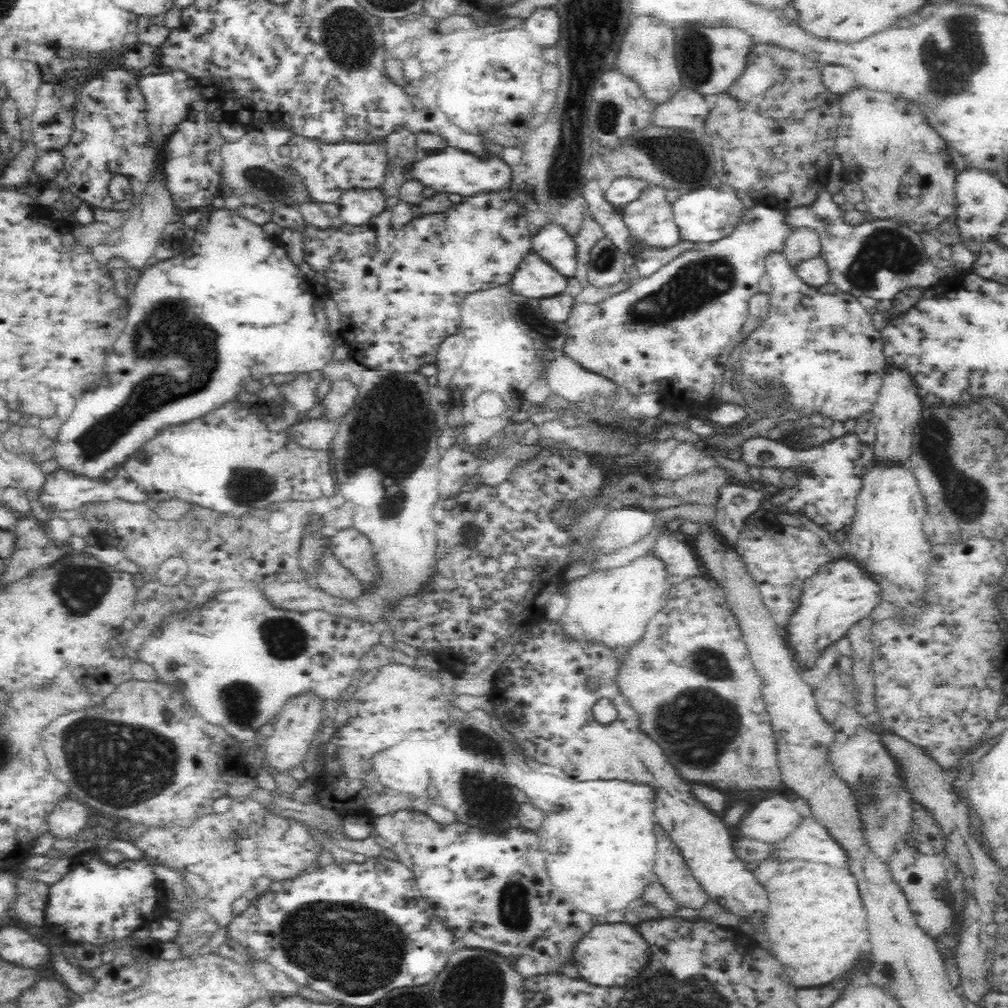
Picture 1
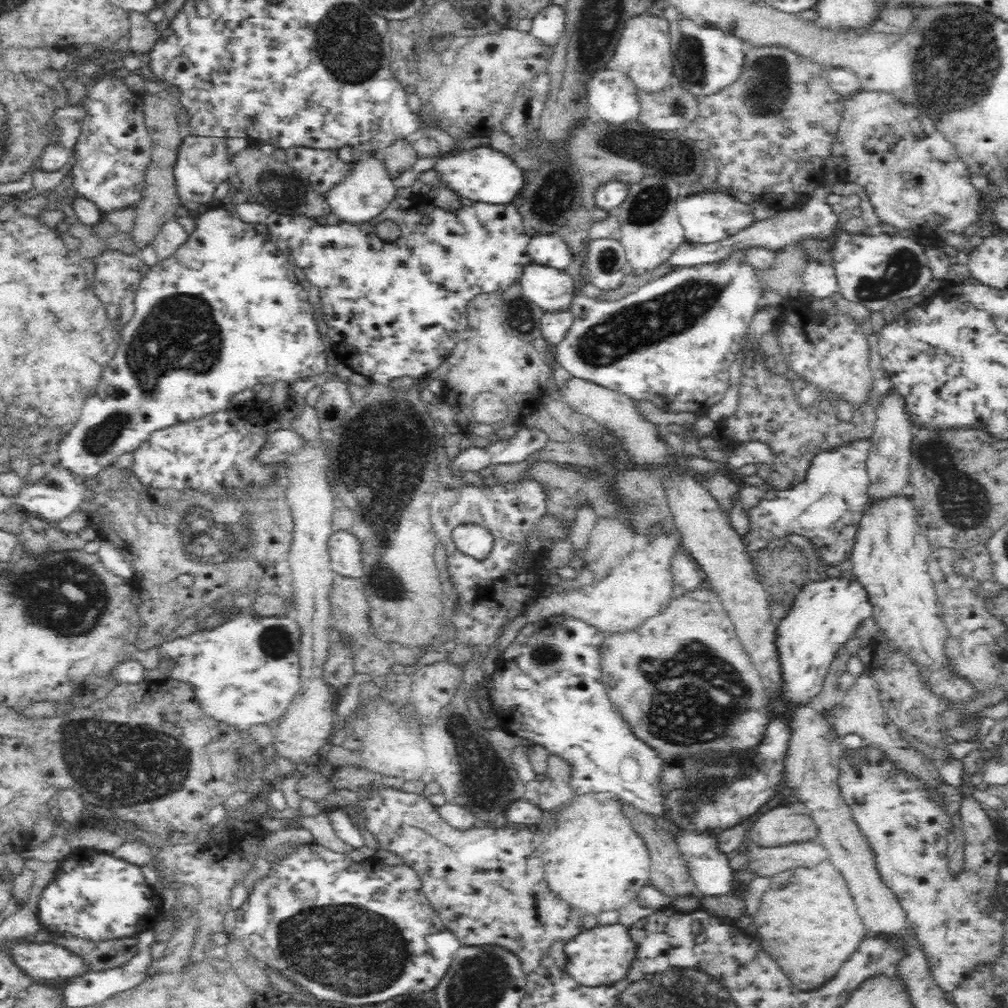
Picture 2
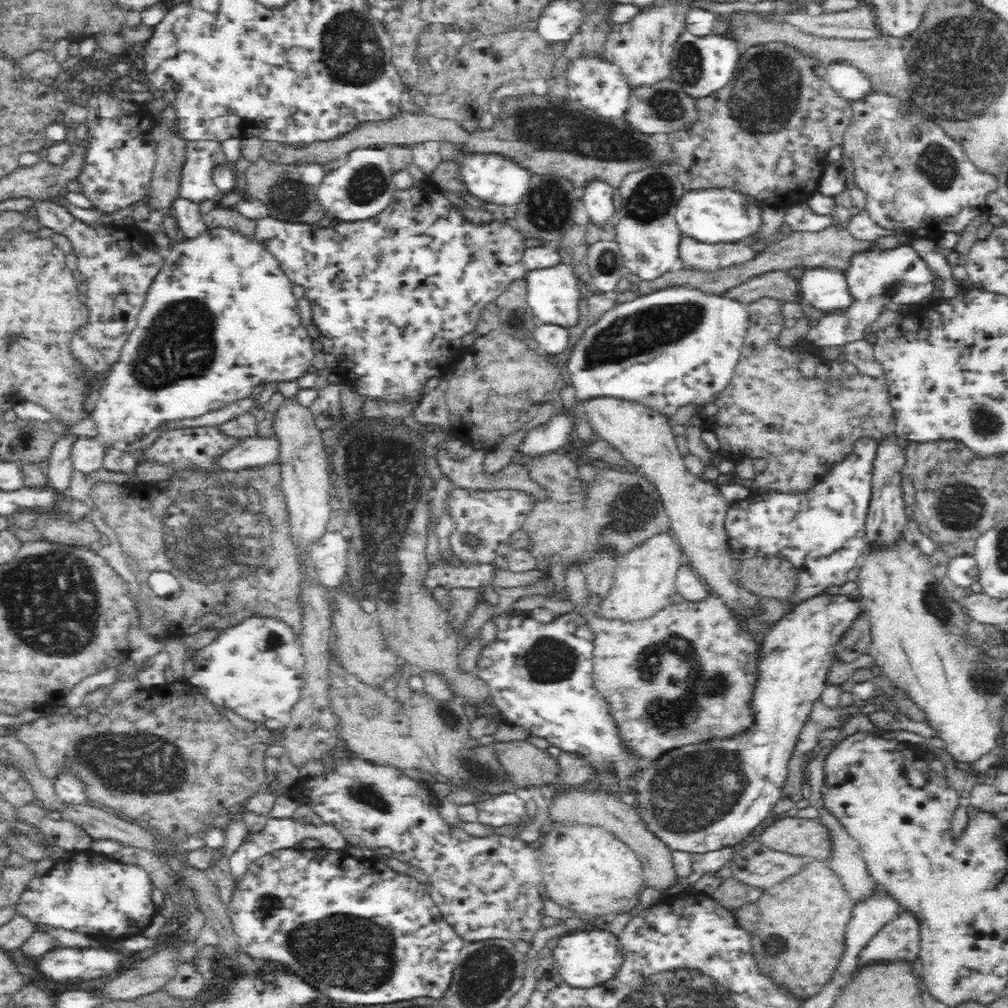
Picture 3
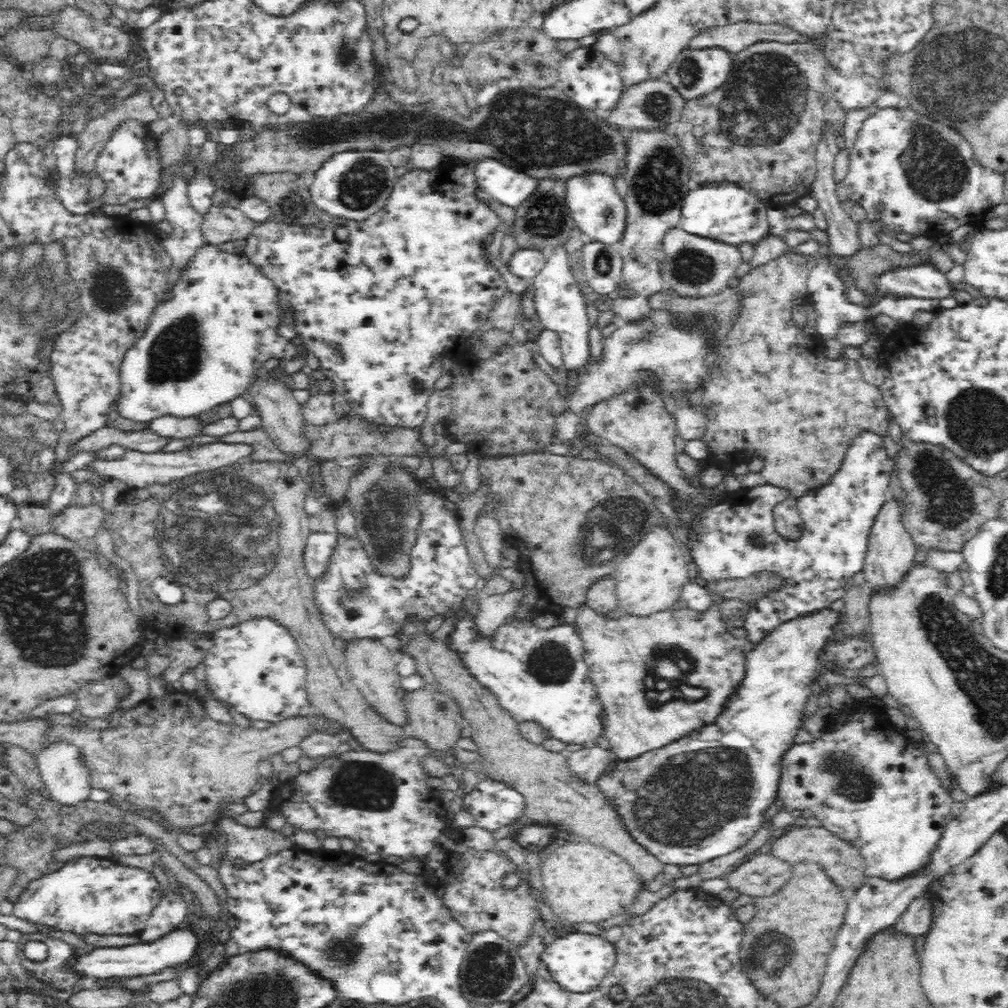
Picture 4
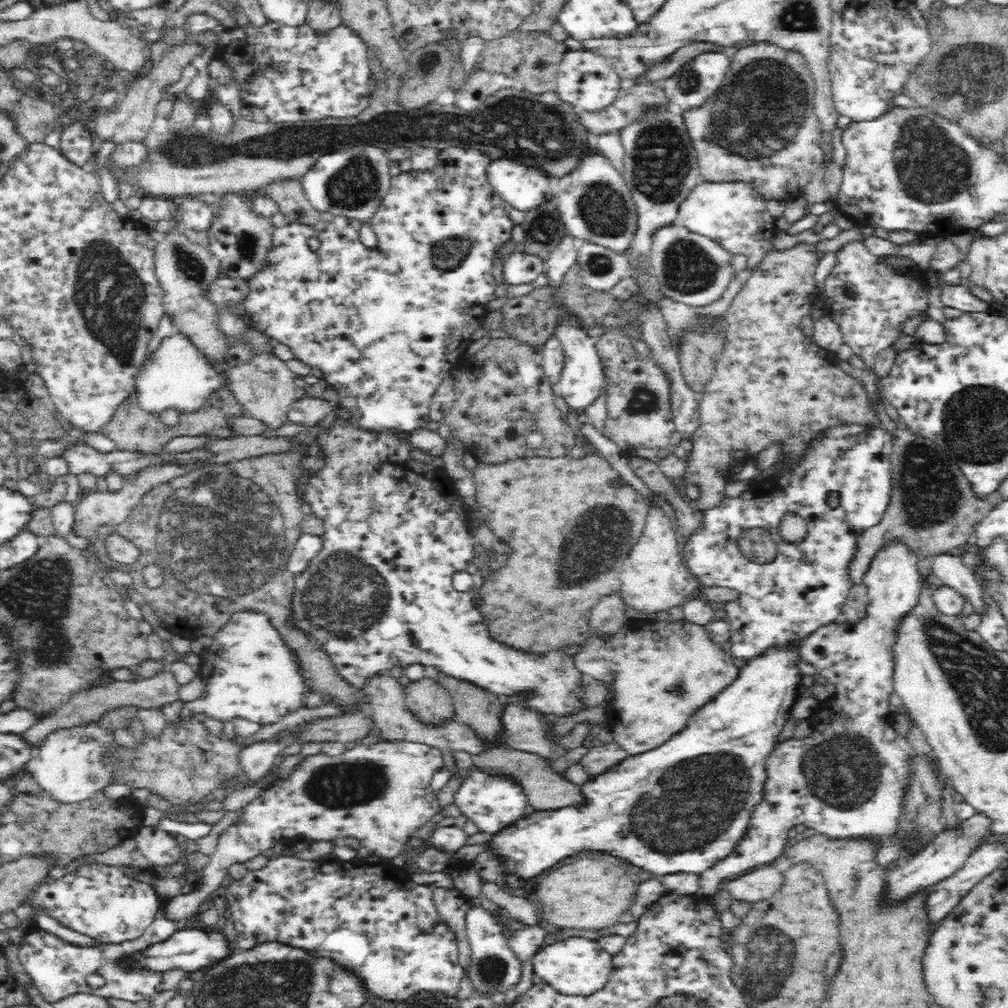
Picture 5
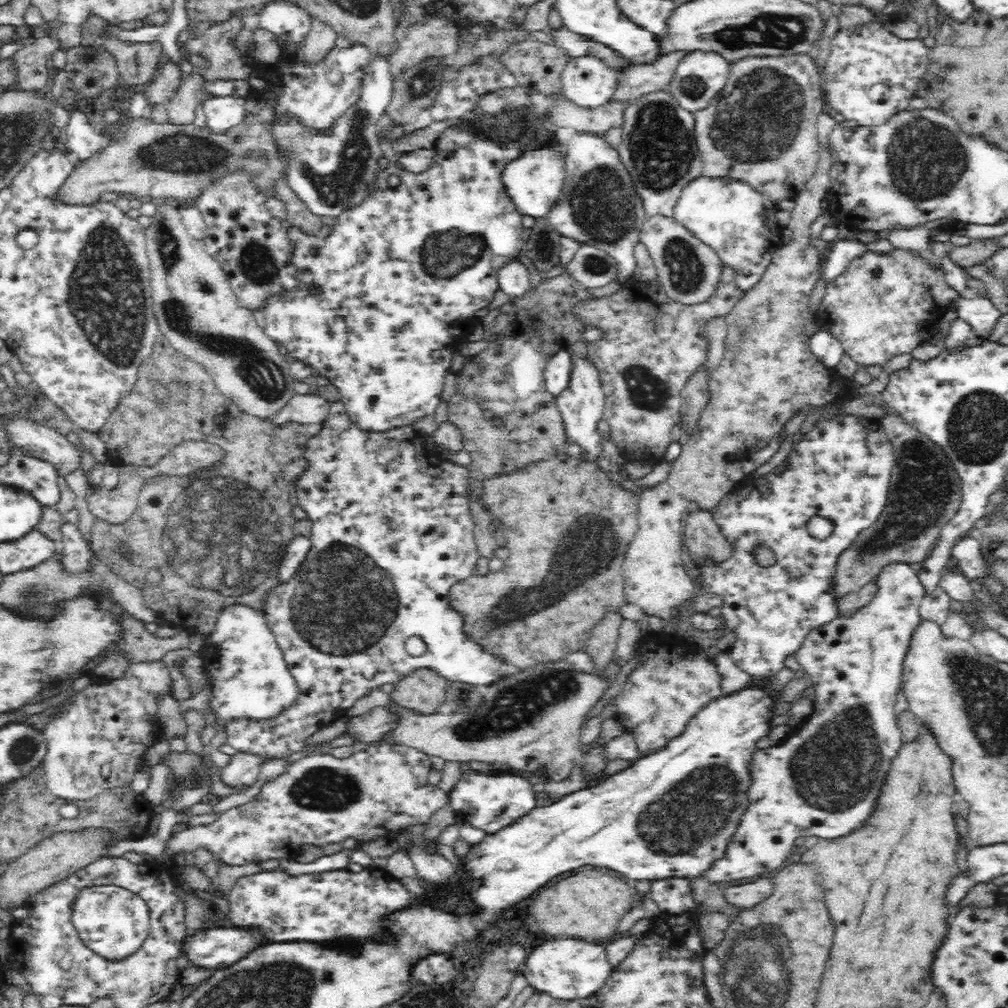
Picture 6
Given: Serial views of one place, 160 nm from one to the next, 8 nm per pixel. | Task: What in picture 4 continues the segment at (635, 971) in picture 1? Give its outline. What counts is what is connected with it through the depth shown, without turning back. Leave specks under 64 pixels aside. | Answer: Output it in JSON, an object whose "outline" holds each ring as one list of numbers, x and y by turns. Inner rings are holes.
{"outline":[[571,932,557,936,556,940,546,946,540,956,558,981,568,992,588,992,611,972,616,964,617,952,615,946,608,942,604,934,588,934,584,932]]}

